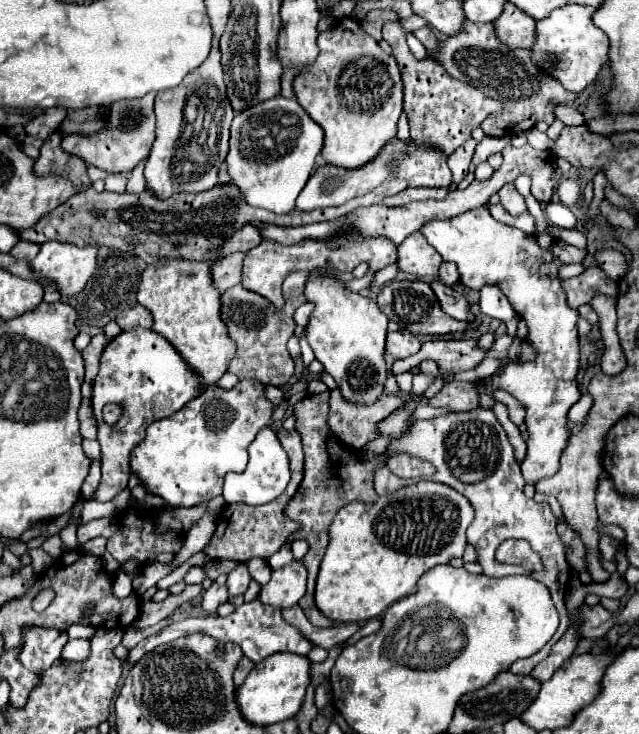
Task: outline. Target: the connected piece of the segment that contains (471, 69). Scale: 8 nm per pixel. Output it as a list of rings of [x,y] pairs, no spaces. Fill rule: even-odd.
[[[464,20],[462,30],[454,36],[448,36],[446,40],[438,42],[438,48],[432,50],[432,56],[450,72],[454,78],[464,80],[472,84],[474,88],[480,88],[484,94],[504,100],[504,112],[496,116],[488,116],[484,120],[482,130],[486,136],[516,136],[520,132],[528,132],[536,126],[536,122],[544,120],[546,124],[554,122],[554,106],[556,102],[564,102],[564,88],[558,80],[552,80],[544,76],[530,60],[528,50],[524,48],[504,48],[496,40],[496,34],[492,32],[492,24],[476,24],[470,20]]]

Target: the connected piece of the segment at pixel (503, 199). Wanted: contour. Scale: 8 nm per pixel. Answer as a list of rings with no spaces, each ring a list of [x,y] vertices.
[[[504,184],[498,194],[500,194],[500,204],[502,204],[512,216],[518,216],[518,214],[522,214],[522,212],[528,210],[524,196],[516,190],[514,184]]]

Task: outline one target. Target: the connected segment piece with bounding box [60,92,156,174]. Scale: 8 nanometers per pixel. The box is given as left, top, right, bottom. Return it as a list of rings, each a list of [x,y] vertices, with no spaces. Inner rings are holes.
[[[148,92],[136,100],[116,100],[110,108],[110,128],[92,136],[70,134],[62,140],[62,150],[82,158],[86,164],[92,164],[108,174],[130,172],[138,162],[142,162],[152,148],[154,142],[154,96],[156,92]]]

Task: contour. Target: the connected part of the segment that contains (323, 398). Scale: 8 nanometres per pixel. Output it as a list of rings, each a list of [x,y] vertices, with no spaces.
[[[322,392],[322,394],[308,394],[304,400],[300,400],[298,404],[294,404],[294,416],[296,416],[296,430],[302,436],[302,446],[304,446],[304,454],[306,454],[306,462],[304,462],[304,480],[300,484],[300,492],[296,492],[294,500],[288,504],[286,508],[286,516],[302,522],[302,530],[296,536],[290,536],[290,540],[302,538],[310,542],[310,552],[302,558],[302,562],[308,568],[307,590],[304,594],[304,600],[298,602],[298,606],[304,610],[306,618],[318,626],[318,628],[328,628],[334,622],[328,620],[316,606],[314,606],[314,591],[322,556],[326,552],[328,546],[328,528],[336,516],[336,512],[350,504],[350,502],[376,502],[378,494],[374,490],[374,472],[376,468],[384,466],[384,454],[374,456],[372,460],[362,458],[362,454],[358,452],[358,456],[354,454],[354,448],[342,444],[330,430],[328,426],[328,400],[330,400],[330,392]]]

